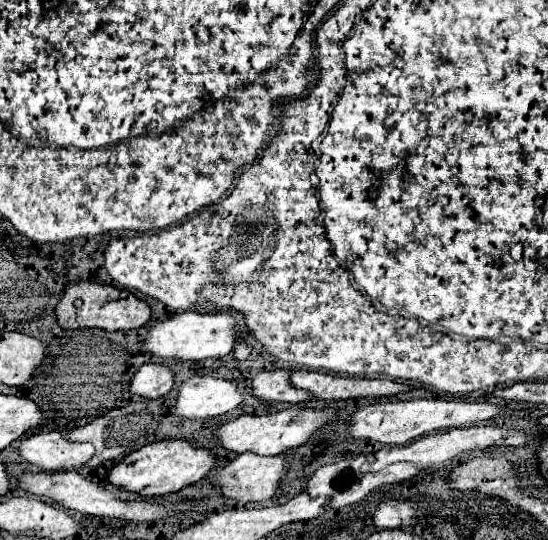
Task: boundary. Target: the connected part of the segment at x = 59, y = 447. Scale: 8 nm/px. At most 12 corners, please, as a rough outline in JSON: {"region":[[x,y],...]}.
{"region":[[41,431],[21,439],[17,451],[45,471],[79,469],[93,445]]}

